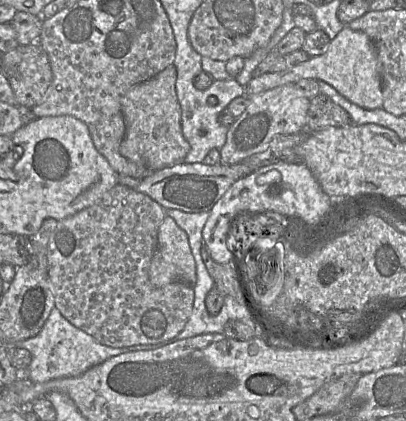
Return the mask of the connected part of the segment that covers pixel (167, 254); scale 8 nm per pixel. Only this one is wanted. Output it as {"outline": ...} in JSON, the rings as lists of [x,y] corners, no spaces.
{"outline":[[[168,215],[158,230],[158,247],[150,263],[149,281],[156,288],[176,281],[194,287],[197,281],[188,235]]]}

